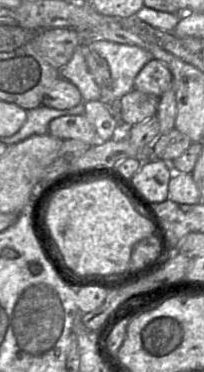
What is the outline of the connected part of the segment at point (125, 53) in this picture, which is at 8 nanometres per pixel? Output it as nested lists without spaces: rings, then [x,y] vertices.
[[[97,38],[89,46],[107,61],[113,94],[117,100],[134,89],[134,80],[143,66],[153,59],[147,50]]]

